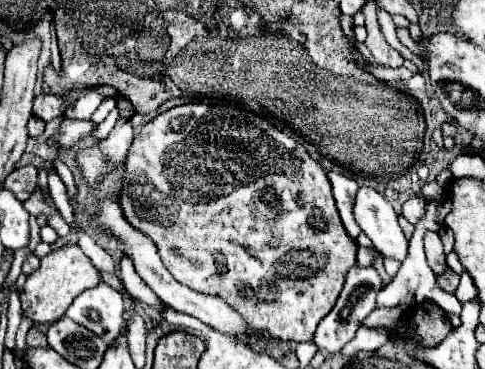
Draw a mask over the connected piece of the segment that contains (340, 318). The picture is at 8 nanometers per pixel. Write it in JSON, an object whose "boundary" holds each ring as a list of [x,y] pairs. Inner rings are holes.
{"boundary":[[[352,267],[346,275],[346,283],[344,289],[334,305],[334,309],[324,317],[324,321],[318,325],[312,343],[318,345],[320,351],[328,351],[328,353],[338,353],[358,331],[358,327],[362,325],[362,321],[374,311],[376,305],[376,295],[382,289],[382,279],[378,275],[378,271],[374,267]]]}

